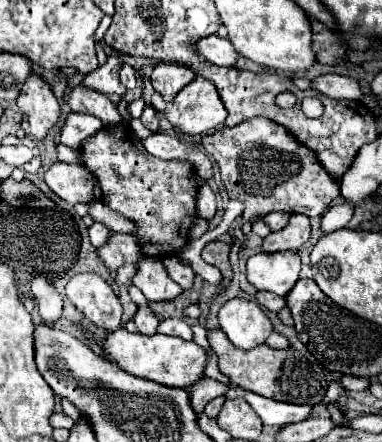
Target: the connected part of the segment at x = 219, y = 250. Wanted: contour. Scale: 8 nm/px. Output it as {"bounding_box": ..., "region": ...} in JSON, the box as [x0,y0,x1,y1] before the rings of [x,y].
{"bounding_box":[202,240,232,280],"region":[[[214,240],[214,242],[210,242],[202,252],[204,252],[202,258],[204,258],[208,264],[218,266],[220,272],[222,272],[222,276],[224,276],[226,280],[232,278],[232,268],[230,268],[230,260],[228,260],[230,246],[228,246],[226,242],[222,242],[222,240]]]}

